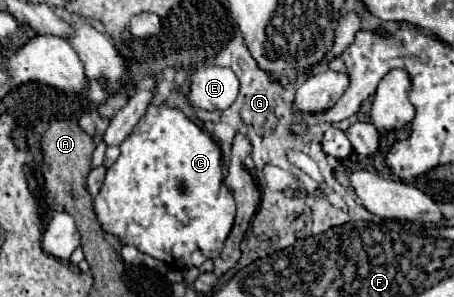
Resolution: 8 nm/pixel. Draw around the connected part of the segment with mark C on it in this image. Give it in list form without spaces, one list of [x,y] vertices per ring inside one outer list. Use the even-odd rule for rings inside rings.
[[[151,104],[147,114],[121,144],[117,162],[107,170],[103,188],[95,198],[95,212],[105,232],[119,236],[123,244],[131,244],[139,252],[175,268],[199,268],[205,260],[215,260],[235,220],[235,200],[223,182],[221,150],[217,142],[181,110]]]

